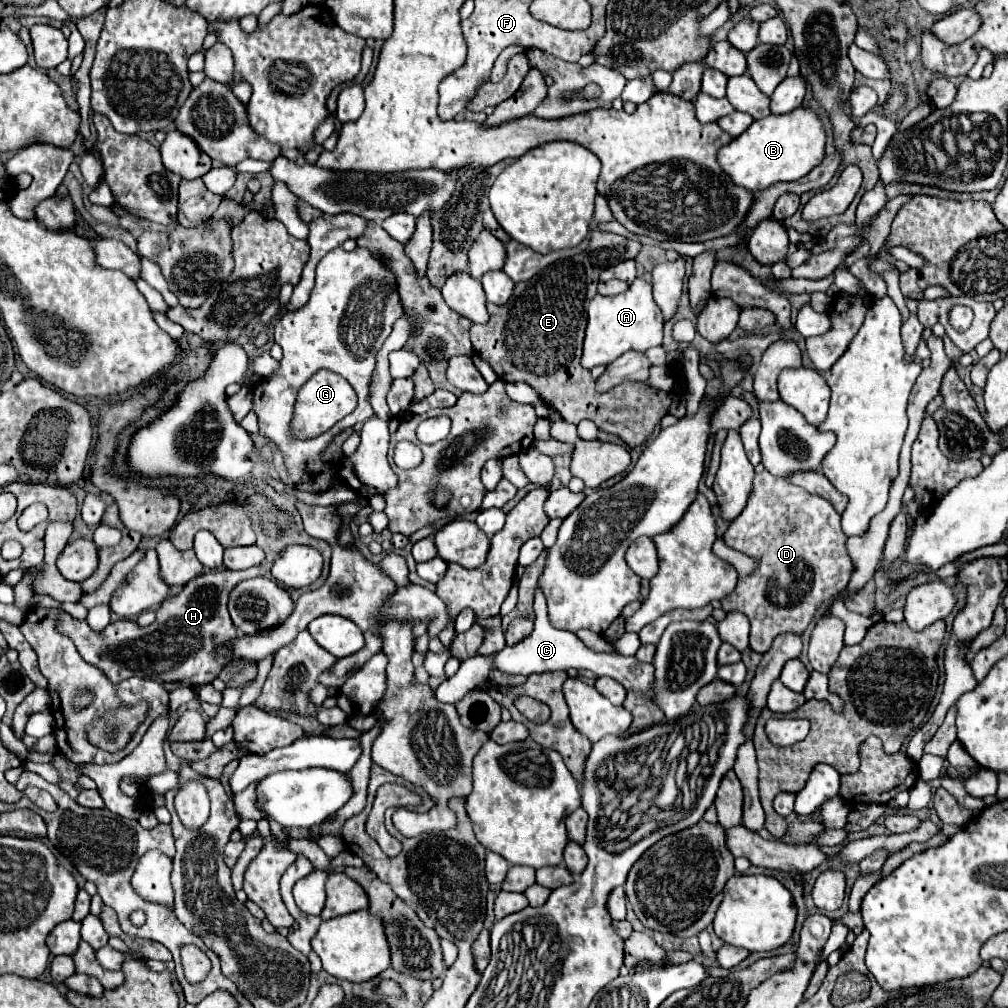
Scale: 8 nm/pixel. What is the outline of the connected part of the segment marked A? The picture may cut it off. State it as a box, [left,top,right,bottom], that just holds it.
[581,277,663,369]

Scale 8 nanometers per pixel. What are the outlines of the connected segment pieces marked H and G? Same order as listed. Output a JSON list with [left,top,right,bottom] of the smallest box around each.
[[57,565,269,689],[291,371,357,439]]

